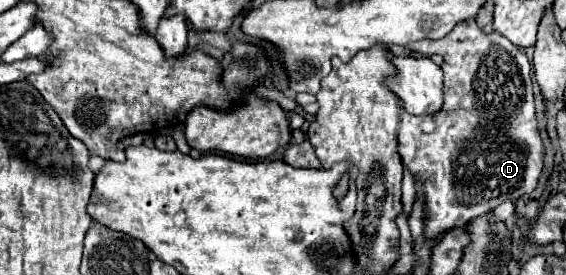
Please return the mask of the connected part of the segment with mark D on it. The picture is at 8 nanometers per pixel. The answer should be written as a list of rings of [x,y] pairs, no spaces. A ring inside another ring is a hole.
[[[475,19],[471,21],[463,21],[459,25],[455,25],[455,29],[443,37],[443,39],[437,39],[437,41],[415,41],[415,43],[407,43],[404,45],[407,49],[413,51],[418,55],[428,56],[437,53],[443,57],[443,75],[445,75],[445,91],[443,91],[443,107],[433,113],[433,115],[427,115],[427,117],[415,117],[415,115],[409,115],[409,113],[401,113],[401,123],[399,123],[399,133],[397,133],[397,149],[399,149],[399,155],[401,155],[401,161],[403,165],[411,171],[413,179],[417,179],[421,183],[421,193],[423,193],[423,213],[425,213],[425,237],[427,239],[439,239],[443,237],[449,229],[455,229],[455,227],[463,227],[469,219],[473,217],[479,217],[479,215],[485,215],[487,211],[495,209],[497,205],[501,205],[503,201],[507,199],[519,199],[527,193],[531,193],[535,187],[537,187],[537,181],[539,181],[539,175],[543,171],[543,157],[545,157],[545,147],[543,147],[543,141],[539,137],[539,129],[537,129],[537,117],[535,117],[535,103],[533,103],[533,85],[531,85],[531,73],[529,73],[529,61],[527,57],[511,43],[507,41],[505,37],[497,35],[497,33],[491,33],[491,35],[485,35],[477,25],[475,25]]]

